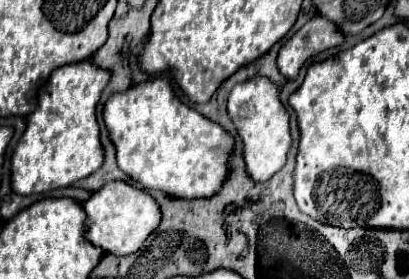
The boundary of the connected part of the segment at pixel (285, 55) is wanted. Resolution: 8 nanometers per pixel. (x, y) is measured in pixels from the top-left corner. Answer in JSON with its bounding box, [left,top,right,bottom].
[276,16,344,80]

